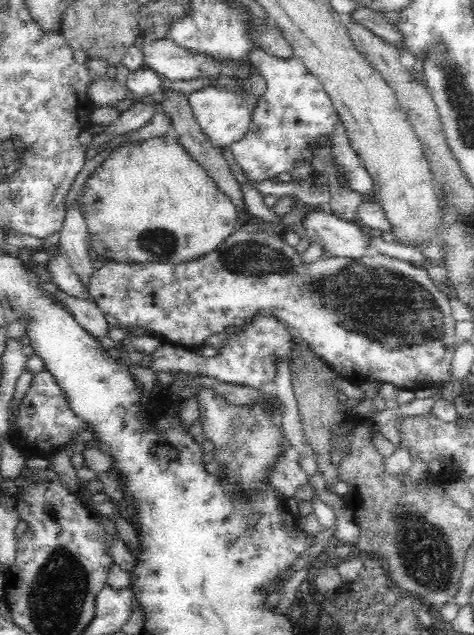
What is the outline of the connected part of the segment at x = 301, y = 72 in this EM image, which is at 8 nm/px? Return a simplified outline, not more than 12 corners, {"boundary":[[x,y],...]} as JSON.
{"boundary":[[252,50],[267,89],[230,152],[256,188],[338,122],[298,58]]}

